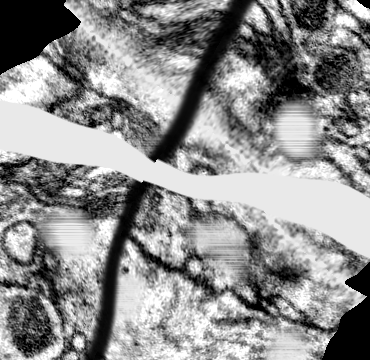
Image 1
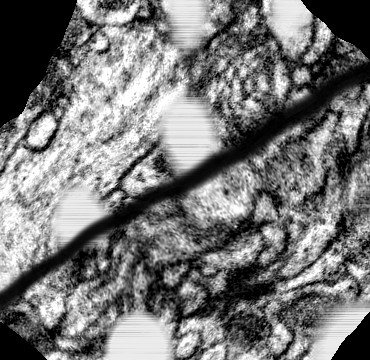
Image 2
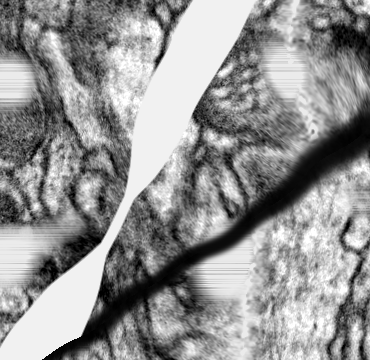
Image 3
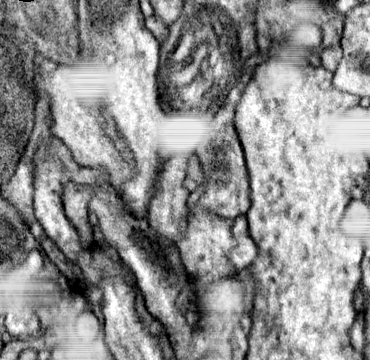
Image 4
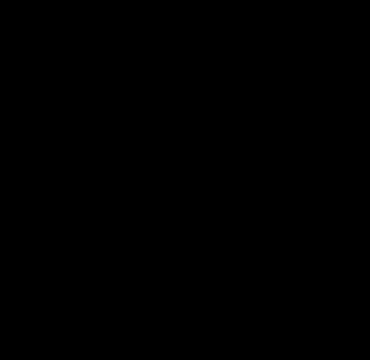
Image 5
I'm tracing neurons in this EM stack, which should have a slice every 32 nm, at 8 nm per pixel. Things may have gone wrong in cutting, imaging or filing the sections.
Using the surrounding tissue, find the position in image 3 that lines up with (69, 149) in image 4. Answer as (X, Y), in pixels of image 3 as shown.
(77, 134)

